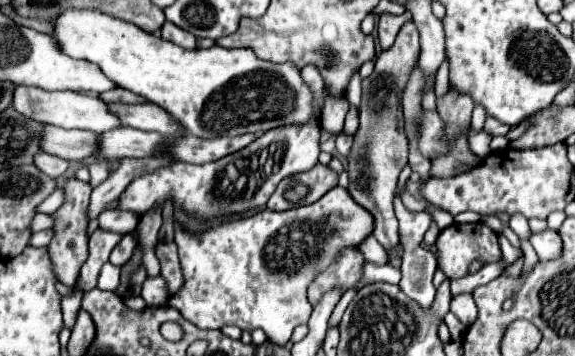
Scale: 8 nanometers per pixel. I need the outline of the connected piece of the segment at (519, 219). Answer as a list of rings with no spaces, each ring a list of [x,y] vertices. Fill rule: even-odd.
[[[513,215],[509,219],[509,227],[517,233],[519,239],[529,239],[531,231],[529,231],[529,225],[527,225],[527,219],[523,215]]]

